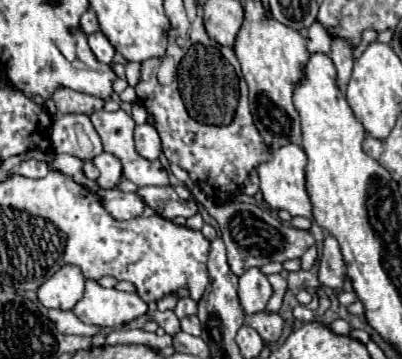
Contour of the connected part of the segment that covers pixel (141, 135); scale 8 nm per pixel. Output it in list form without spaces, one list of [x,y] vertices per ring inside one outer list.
[[[144,123],[144,125],[136,125],[134,129],[134,141],[136,141],[136,151],[146,157],[146,159],[158,159],[160,155],[160,137],[154,125]]]

